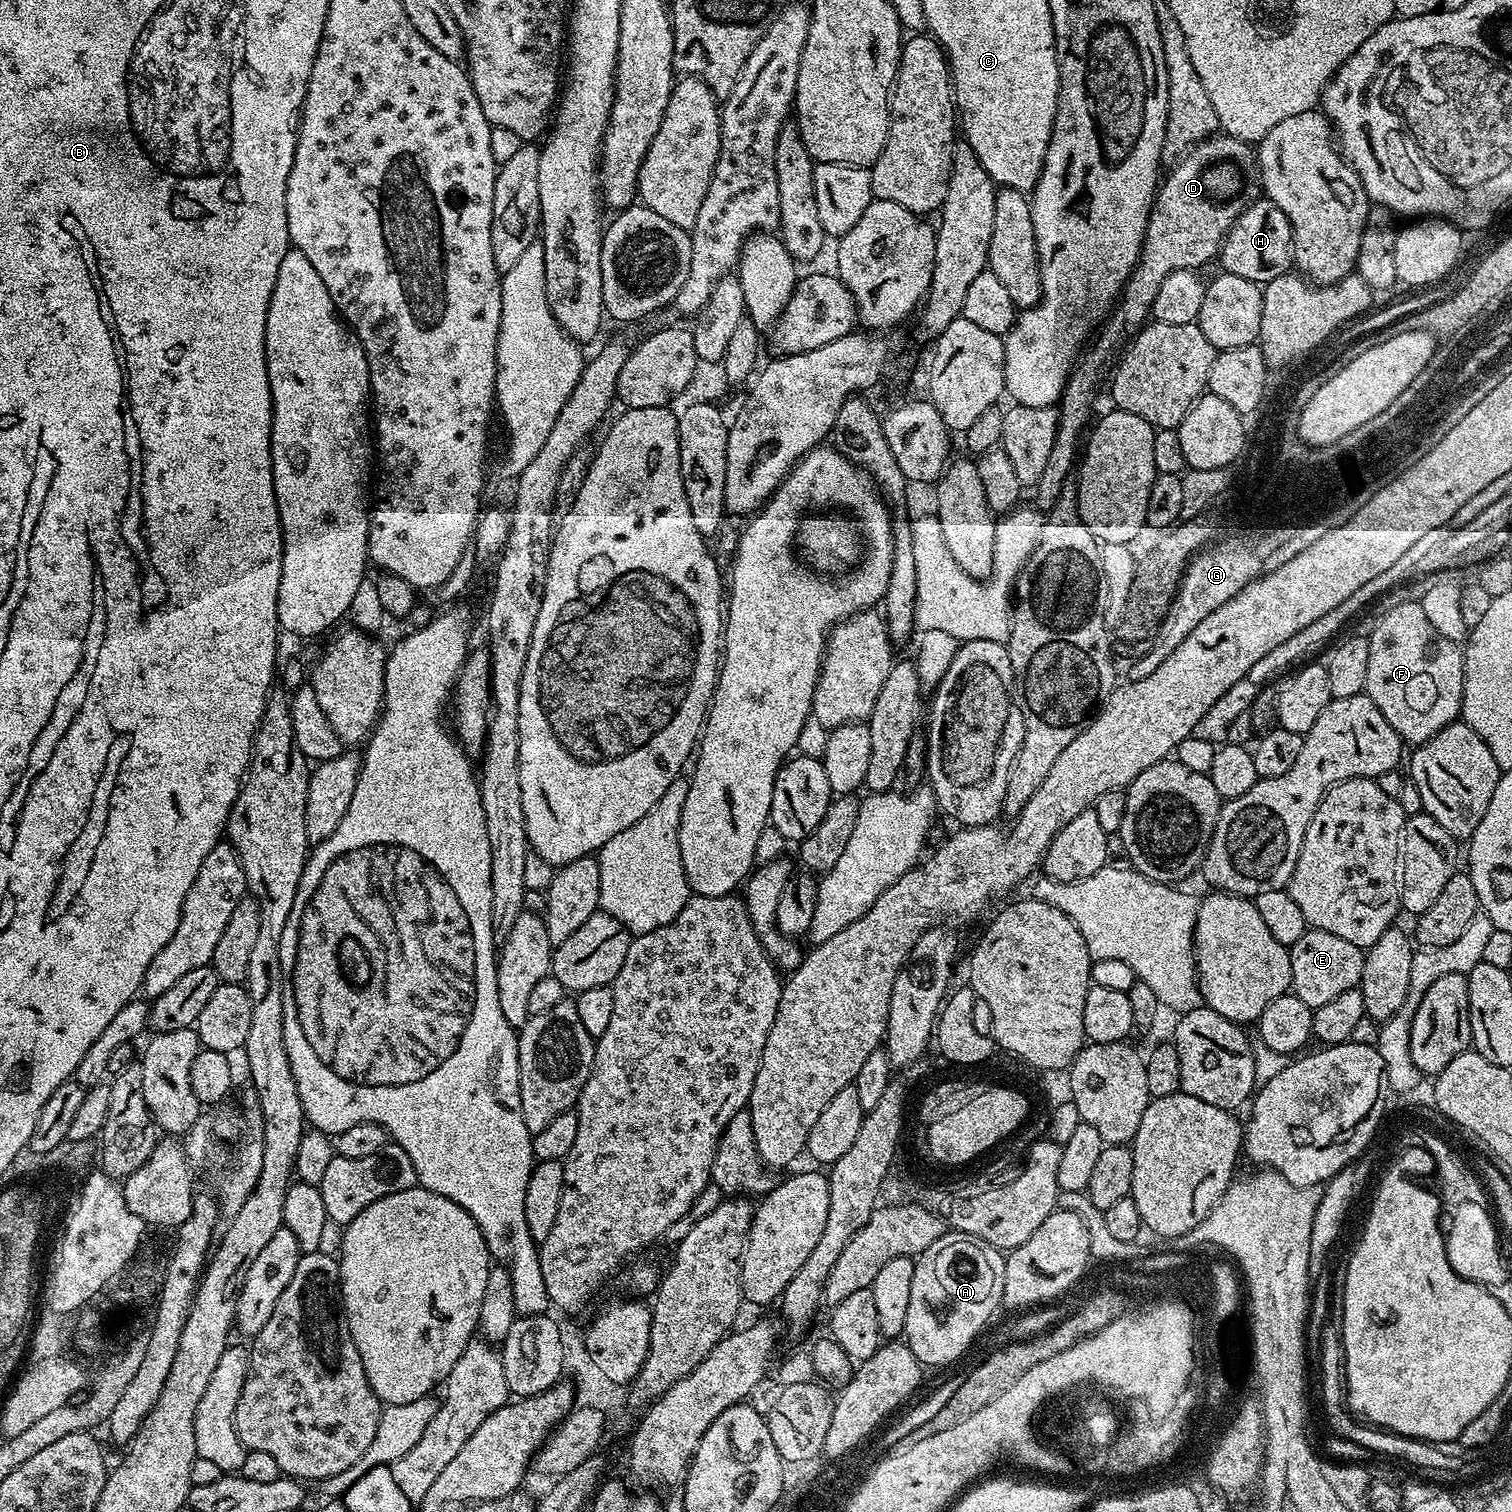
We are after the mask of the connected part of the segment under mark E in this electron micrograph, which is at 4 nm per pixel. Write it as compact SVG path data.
M1309 928L1298 942L1291 944L1290 951L1290 992L1302 998L1306 1006L1317 1008L1338 998L1338 994L1343 994L1345 990L1359 988L1365 949L1354 946L1354 942L1346 942L1346 938L1338 938L1338 934L1330 934L1326 930Z

